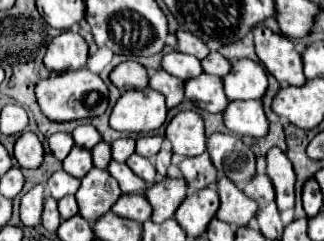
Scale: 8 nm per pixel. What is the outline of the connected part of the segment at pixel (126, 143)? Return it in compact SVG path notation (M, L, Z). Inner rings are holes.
M120 138L112 142L112 158L116 162L126 162L128 156L134 154L134 140L132 138Z

